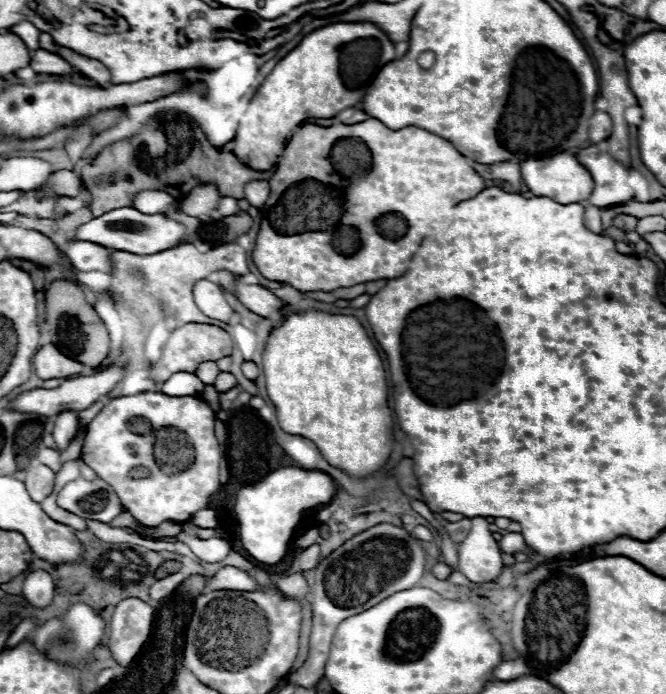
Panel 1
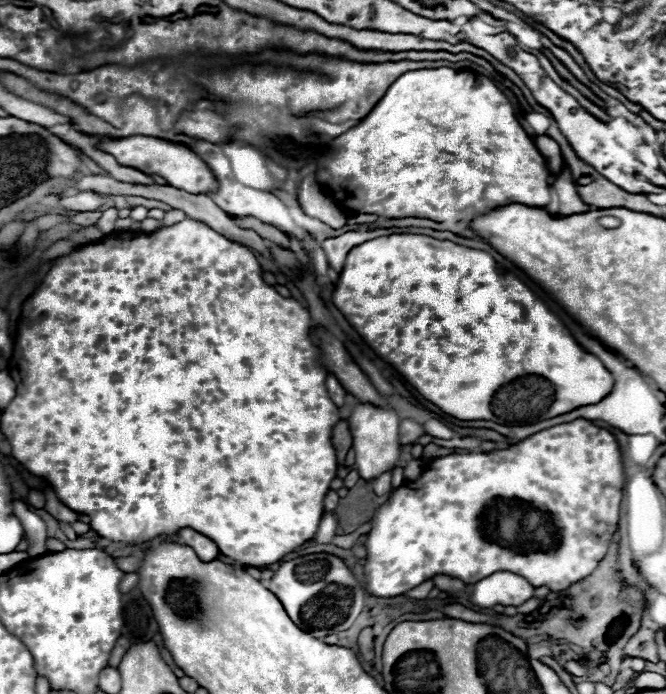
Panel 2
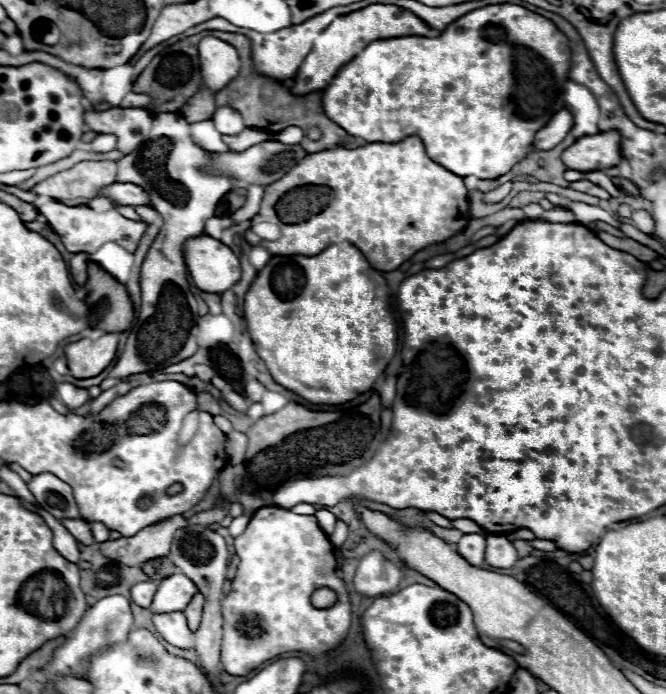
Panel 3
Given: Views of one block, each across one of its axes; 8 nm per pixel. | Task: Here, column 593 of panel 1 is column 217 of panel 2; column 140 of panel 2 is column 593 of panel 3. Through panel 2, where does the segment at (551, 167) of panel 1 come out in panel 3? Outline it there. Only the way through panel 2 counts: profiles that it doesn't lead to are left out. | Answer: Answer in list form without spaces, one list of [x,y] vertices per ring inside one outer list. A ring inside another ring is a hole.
[[[614,130],[578,138],[562,154],[562,162],[578,172],[606,170],[620,164],[620,158],[620,134]]]

